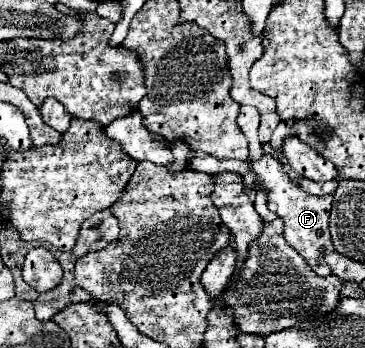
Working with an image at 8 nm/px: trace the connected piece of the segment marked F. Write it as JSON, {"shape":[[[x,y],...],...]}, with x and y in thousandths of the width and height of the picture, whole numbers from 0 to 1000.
{"shape":[[[723,440],[707,463],[679,463],[679,474],[685,474],[685,491],[701,503],[701,526],[685,537],[685,549],[690,555],[707,555],[707,549],[740,555],[740,566],[729,566],[734,601],[745,601],[778,635],[778,681],[789,687],[789,698],[844,750],[844,761],[866,779],[866,790],[899,796],[910,779],[904,779],[904,767],[893,767],[888,739],[915,721],[915,698],[910,698],[904,664],[899,664],[910,560],[860,566],[860,560],[838,555],[816,526],[805,526],[789,509],[773,463],[745,445]]]}

